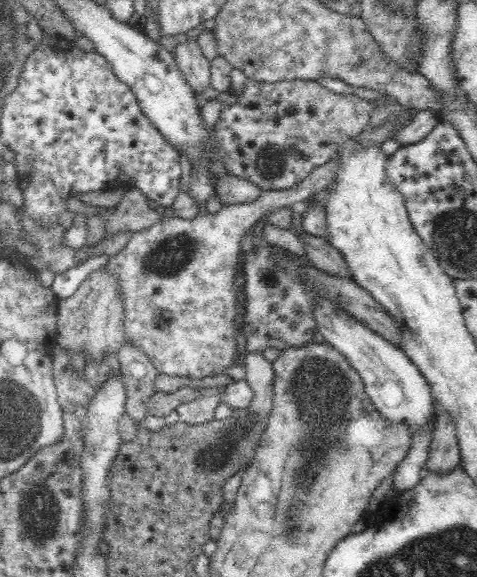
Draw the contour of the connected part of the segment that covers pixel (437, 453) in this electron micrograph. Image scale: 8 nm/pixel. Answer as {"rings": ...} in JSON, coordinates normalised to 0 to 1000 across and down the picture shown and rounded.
{"rings":[[[916,705],[912,719],[891,818],[901,815],[916,821],[941,821],[964,804],[964,776],[941,716],[931,707]]]}

